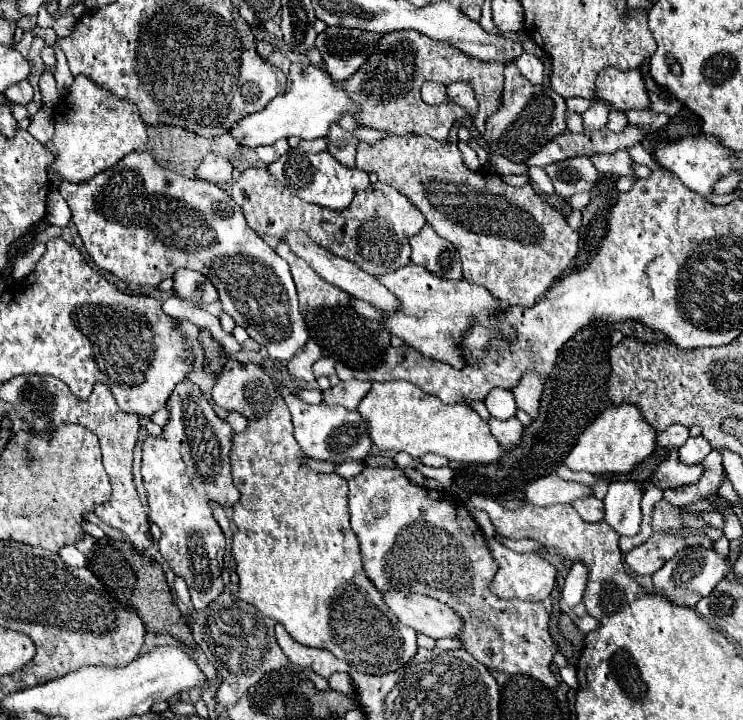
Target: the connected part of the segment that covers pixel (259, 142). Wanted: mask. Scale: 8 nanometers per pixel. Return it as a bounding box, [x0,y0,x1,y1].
[230,60,360,148]

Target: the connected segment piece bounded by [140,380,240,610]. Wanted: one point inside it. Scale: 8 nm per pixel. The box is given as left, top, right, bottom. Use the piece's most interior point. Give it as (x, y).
(186, 467)

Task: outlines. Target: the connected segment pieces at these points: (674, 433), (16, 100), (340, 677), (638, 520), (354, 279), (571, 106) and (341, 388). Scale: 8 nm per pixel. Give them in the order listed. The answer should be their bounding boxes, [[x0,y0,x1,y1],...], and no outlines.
[[658,424,690,448],[4,80,34,106],[328,674,354,694],[604,482,642,536],[286,232,400,312],[565,97,594,114],[324,380,370,410]]

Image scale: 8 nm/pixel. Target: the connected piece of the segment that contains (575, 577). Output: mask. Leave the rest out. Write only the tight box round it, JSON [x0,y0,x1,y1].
[562,564,588,606]

